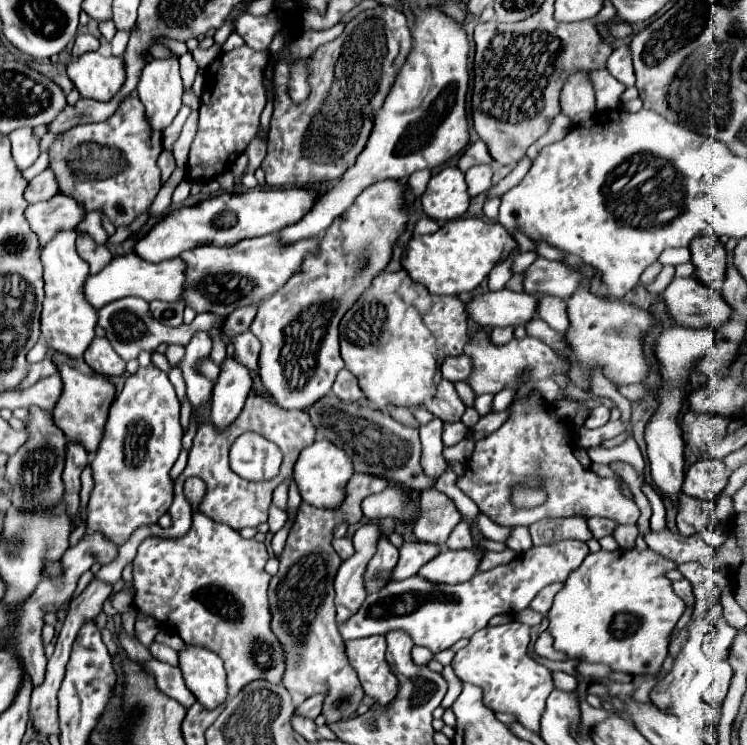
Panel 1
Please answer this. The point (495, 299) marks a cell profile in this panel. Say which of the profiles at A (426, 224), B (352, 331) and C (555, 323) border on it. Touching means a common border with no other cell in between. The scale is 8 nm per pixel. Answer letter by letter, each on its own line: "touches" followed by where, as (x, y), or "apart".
A: apart
B: touches (466, 310)
C: touches (537, 304)

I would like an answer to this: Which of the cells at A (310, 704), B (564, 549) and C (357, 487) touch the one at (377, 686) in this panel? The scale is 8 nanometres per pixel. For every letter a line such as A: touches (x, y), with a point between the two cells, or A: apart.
A: apart
B: touches (366, 636)
C: touches (354, 668)

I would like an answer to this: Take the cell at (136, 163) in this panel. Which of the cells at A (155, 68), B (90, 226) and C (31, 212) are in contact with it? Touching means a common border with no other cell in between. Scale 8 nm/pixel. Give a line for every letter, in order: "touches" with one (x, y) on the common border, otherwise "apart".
A: touches (146, 115)
B: touches (94, 211)
C: touches (74, 200)

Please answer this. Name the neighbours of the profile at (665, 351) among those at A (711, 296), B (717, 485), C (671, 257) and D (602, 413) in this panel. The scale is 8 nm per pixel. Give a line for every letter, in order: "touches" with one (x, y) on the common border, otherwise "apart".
A: touches (690, 326)
B: touches (682, 483)
C: apart
D: apart

